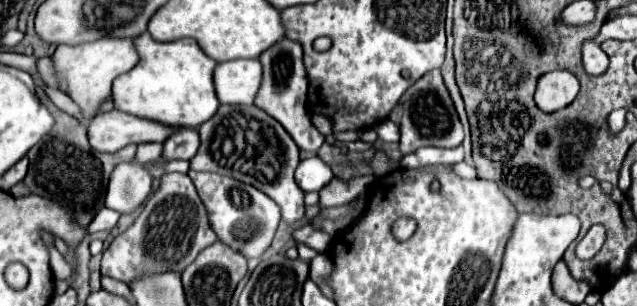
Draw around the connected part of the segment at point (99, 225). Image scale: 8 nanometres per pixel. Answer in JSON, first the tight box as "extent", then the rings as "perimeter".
{"extent":[88,209,120,233],"perimeter":[[[100,209],[100,213],[92,219],[88,233],[96,233],[96,231],[110,231],[116,223],[118,223],[120,215],[112,209]]]}

